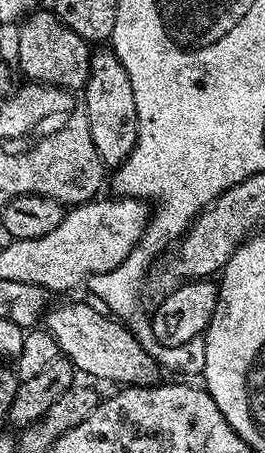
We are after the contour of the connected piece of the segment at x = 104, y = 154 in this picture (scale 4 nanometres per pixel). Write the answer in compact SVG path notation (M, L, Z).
M103 49L100 54L95 52L91 56L91 79L85 87L85 105L89 132L93 136L93 148L97 150L99 161L104 167L119 168L134 153L135 142L139 139L137 100L133 100L133 88L118 56L110 49Z

